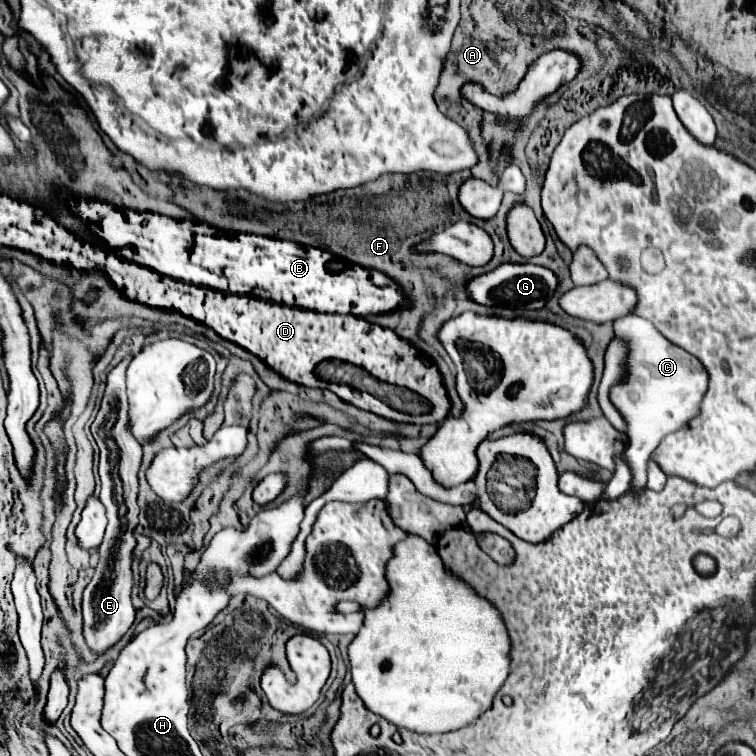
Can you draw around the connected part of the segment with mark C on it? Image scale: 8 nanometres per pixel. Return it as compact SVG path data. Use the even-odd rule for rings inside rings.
M627 315L617 319L613 323L613 329L615 337L621 337L629 343L629 357L625 381L619 387L613 387L611 401L629 425L625 461L633 473L631 491L641 491L647 485L647 459L651 451L655 451L663 435L679 431L679 427L683 427L687 419L695 419L695 415L699 415L699 403L703 403L703 397L707 393L709 375L707 371L703 371L699 359L659 335L659 331L655 331L655 325L647 319Z

